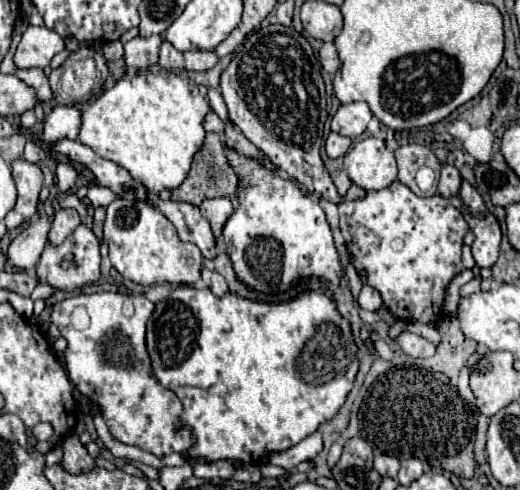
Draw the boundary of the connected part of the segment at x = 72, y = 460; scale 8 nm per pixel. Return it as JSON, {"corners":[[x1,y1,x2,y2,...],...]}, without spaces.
{"corners":[[71,434,63,440,63,468,69,472,69,474,79,474,79,472,87,472,91,468,95,468,95,462,93,458,89,456,89,452,85,450,85,446,81,444,79,436,77,434]]}

